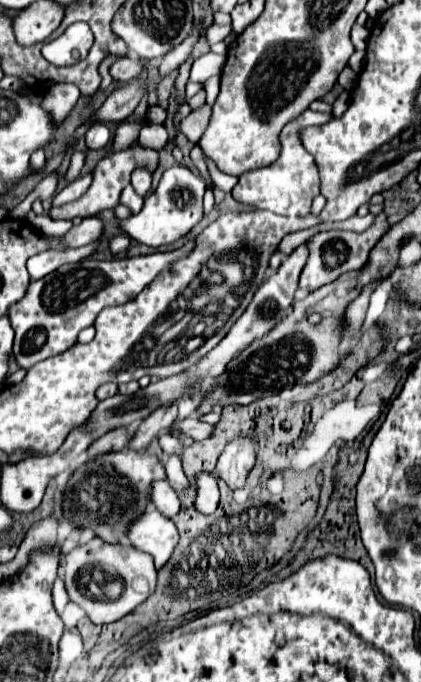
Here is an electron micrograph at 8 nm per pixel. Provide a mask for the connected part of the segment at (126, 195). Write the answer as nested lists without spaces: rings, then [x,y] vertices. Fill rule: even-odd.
[[[128,185],[128,187],[120,193],[120,205],[128,207],[132,215],[136,215],[136,213],[142,209],[142,203],[144,203],[144,199],[142,199],[142,197],[138,197],[138,195],[134,193],[132,185]]]

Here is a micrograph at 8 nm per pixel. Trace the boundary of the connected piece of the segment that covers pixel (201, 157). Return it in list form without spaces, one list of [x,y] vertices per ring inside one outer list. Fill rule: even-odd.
[[[195,145],[194,148],[192,149],[190,153],[191,159],[194,163],[194,165],[198,168],[200,174],[202,175],[203,179],[206,182],[210,182],[207,185],[208,189],[214,189],[214,184],[213,181],[210,177],[209,171],[207,169],[207,164],[206,164],[206,155],[202,151],[202,149],[199,147],[199,145]]]

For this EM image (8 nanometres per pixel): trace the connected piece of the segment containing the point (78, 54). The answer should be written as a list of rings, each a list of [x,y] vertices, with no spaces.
[[[86,23],[70,25],[60,37],[42,47],[42,55],[56,67],[68,67],[82,59],[90,51],[94,37]]]

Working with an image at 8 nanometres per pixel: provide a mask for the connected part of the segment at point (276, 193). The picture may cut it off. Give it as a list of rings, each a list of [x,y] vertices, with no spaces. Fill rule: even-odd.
[[[306,111],[298,119],[290,121],[280,135],[282,151],[280,157],[262,169],[248,171],[238,177],[238,185],[232,189],[232,197],[240,203],[252,205],[256,209],[268,209],[278,215],[294,215],[294,217],[304,217],[310,213],[312,199],[320,193],[320,177],[318,177],[318,167],[314,163],[314,157],[304,149],[300,143],[300,129],[312,127],[312,125],[322,125],[330,121],[332,117],[326,113],[316,113],[316,111]]]

